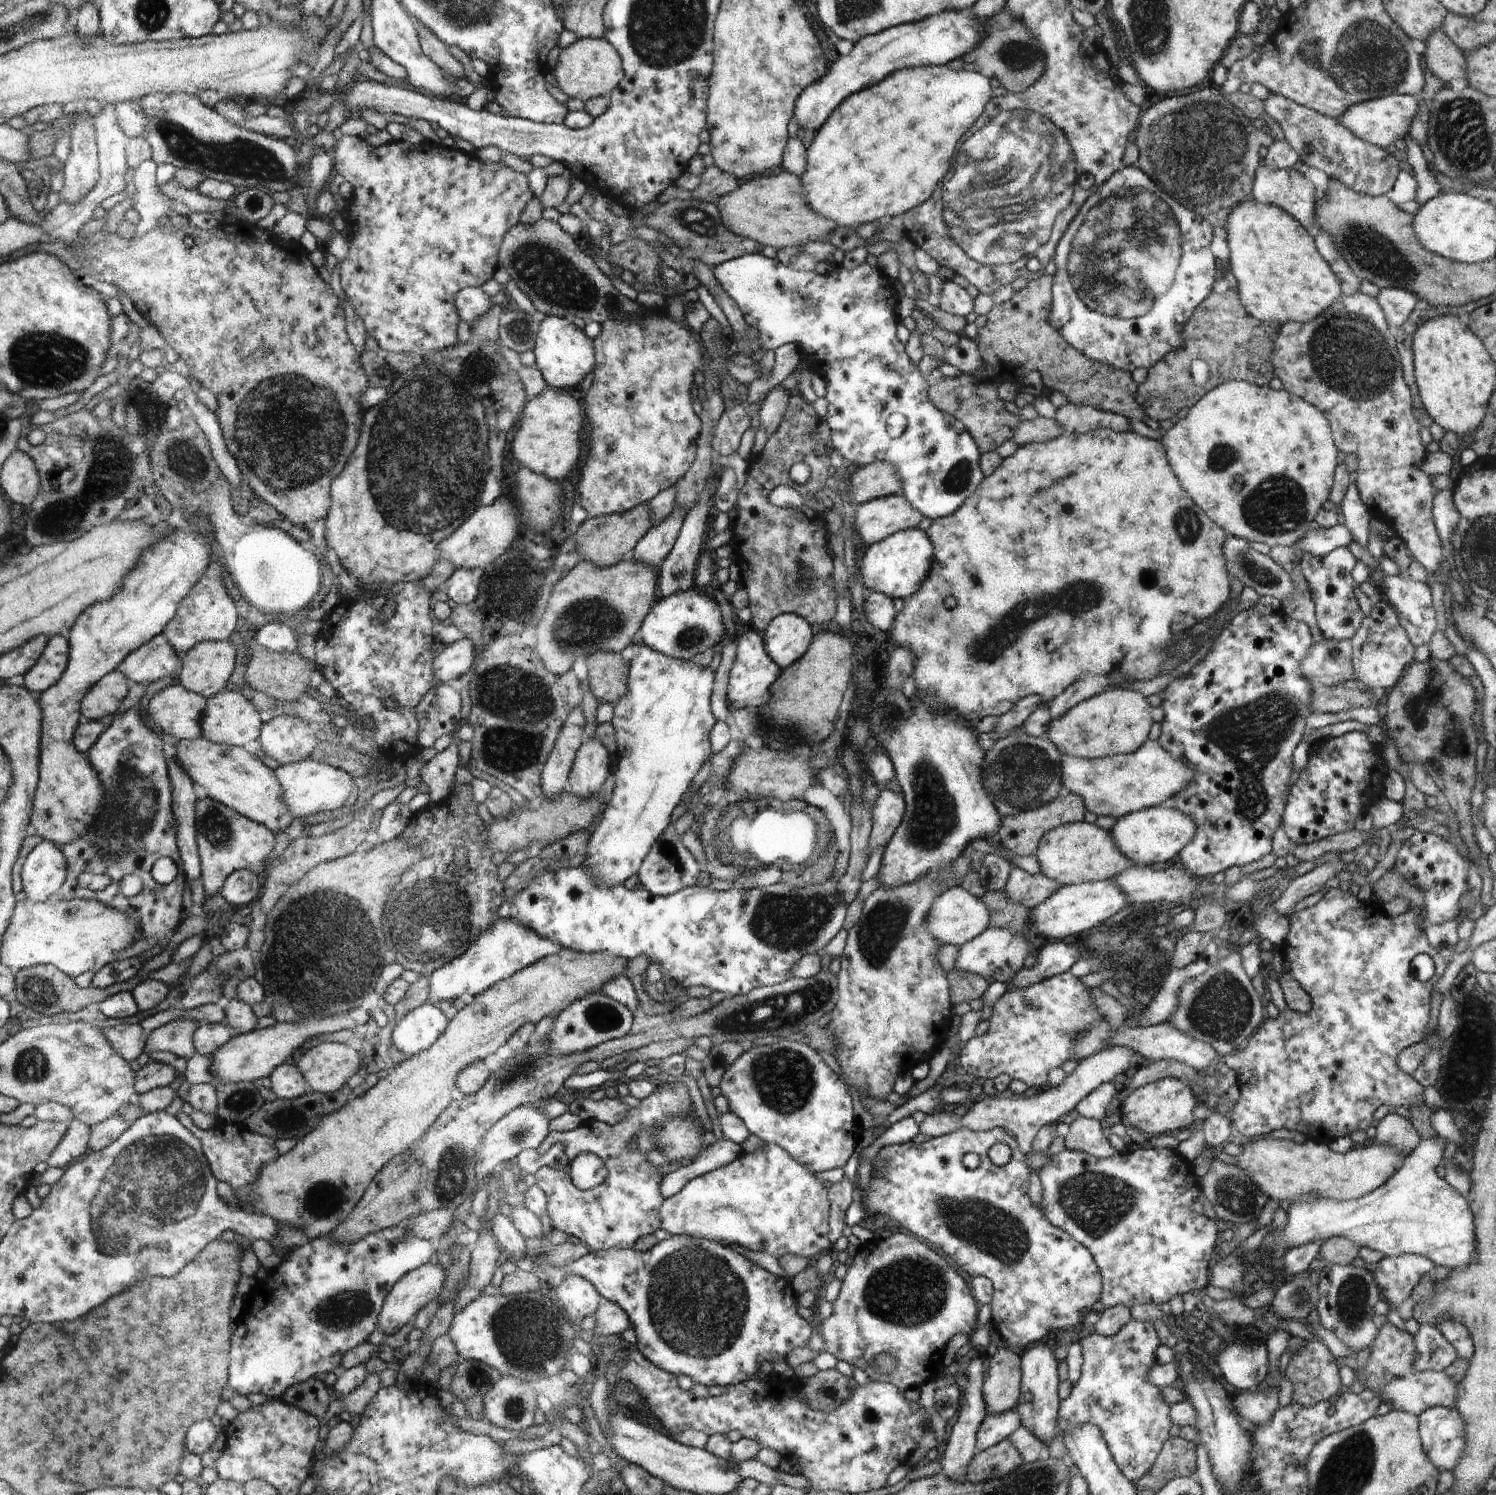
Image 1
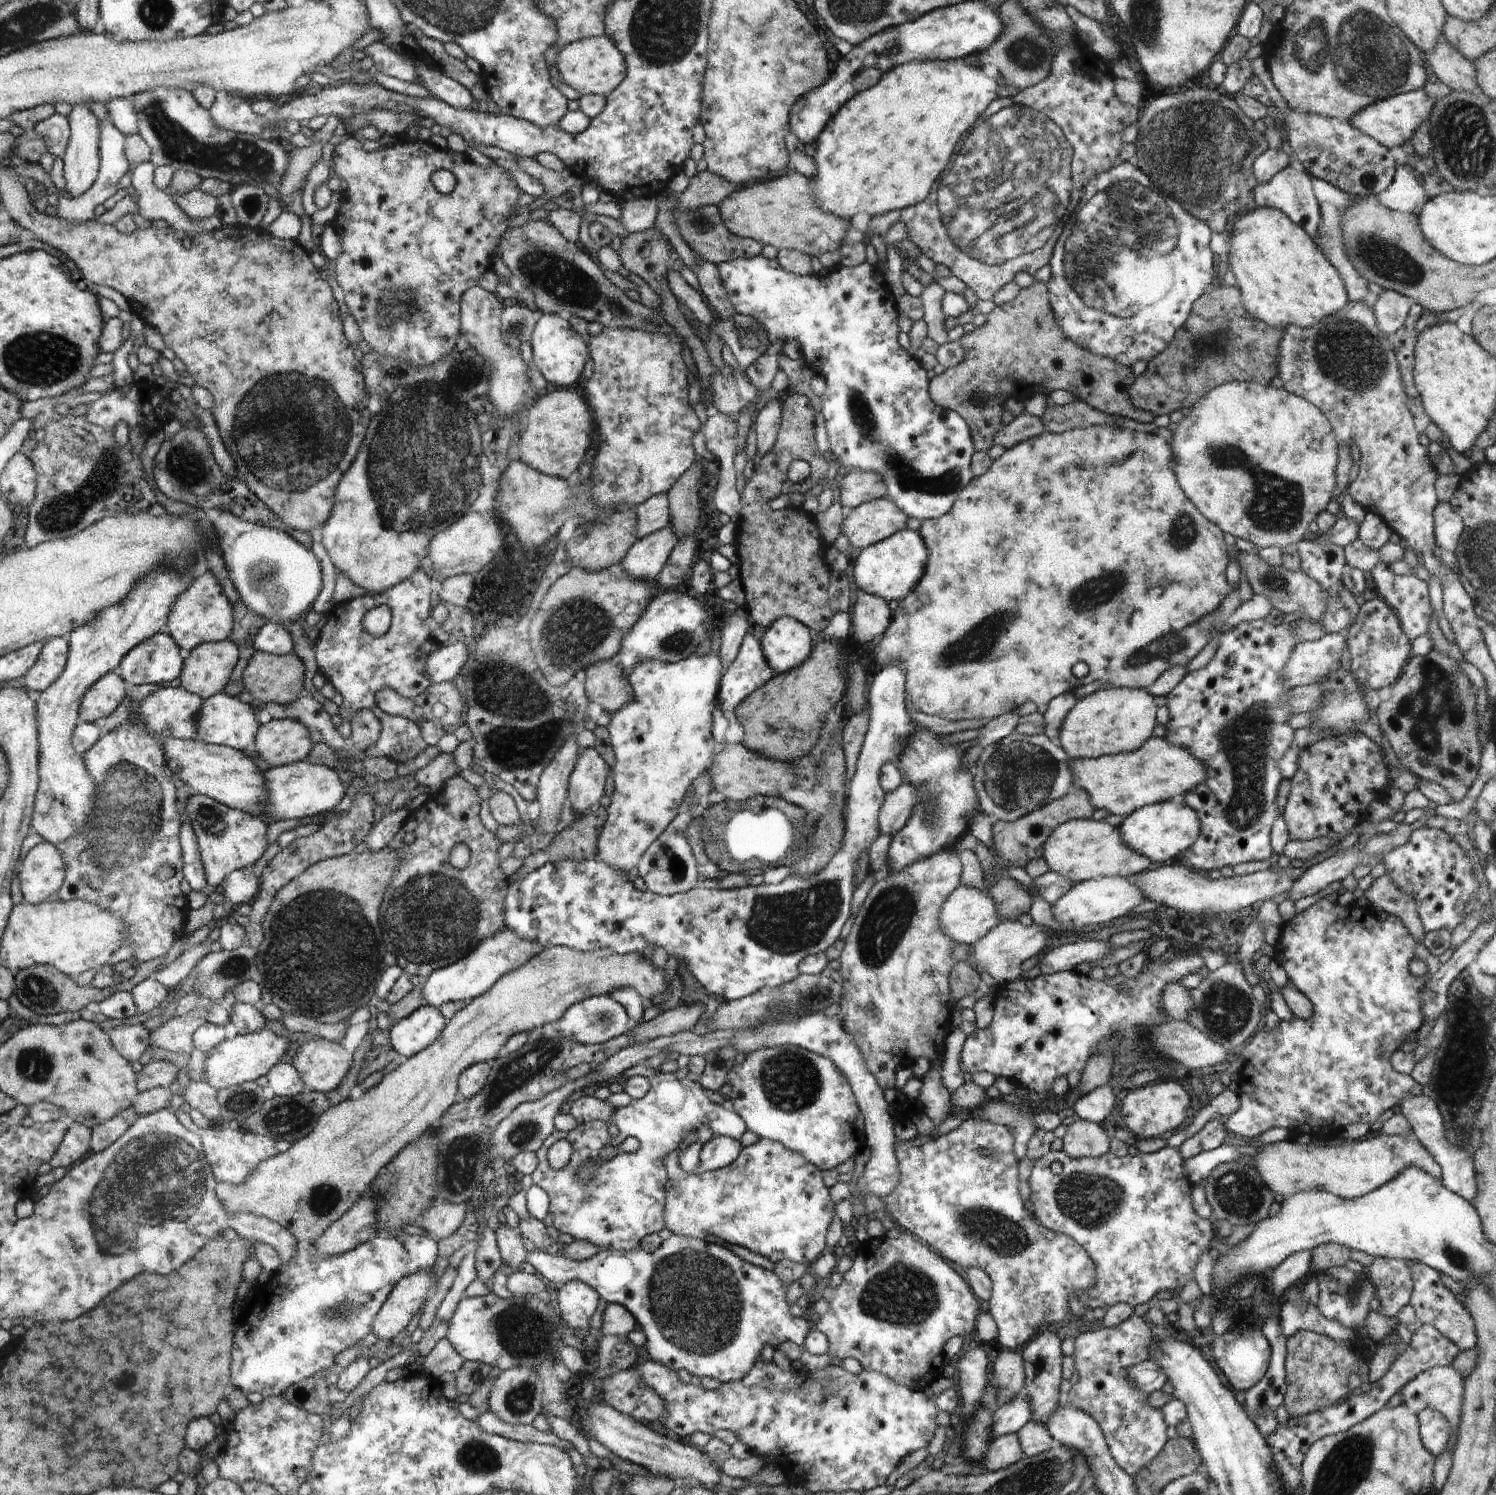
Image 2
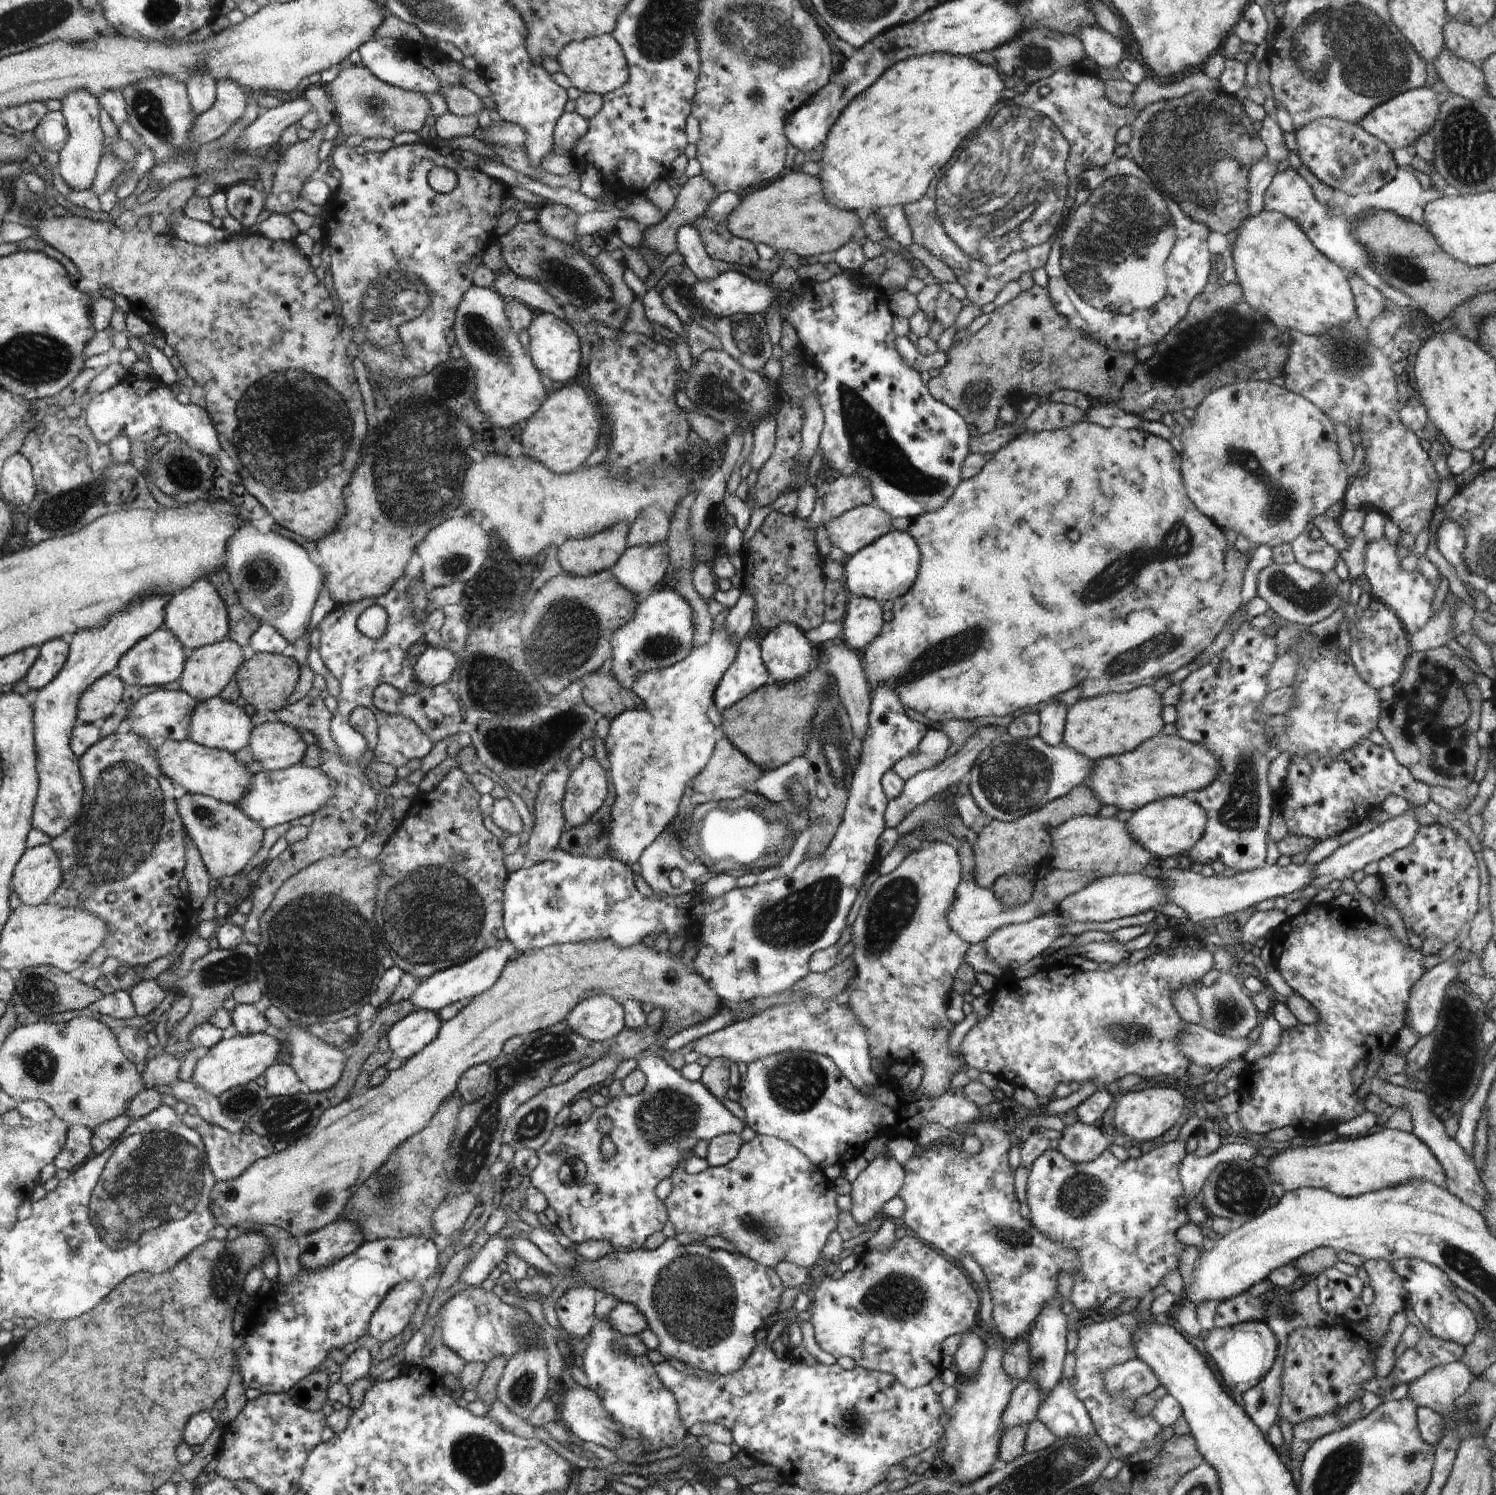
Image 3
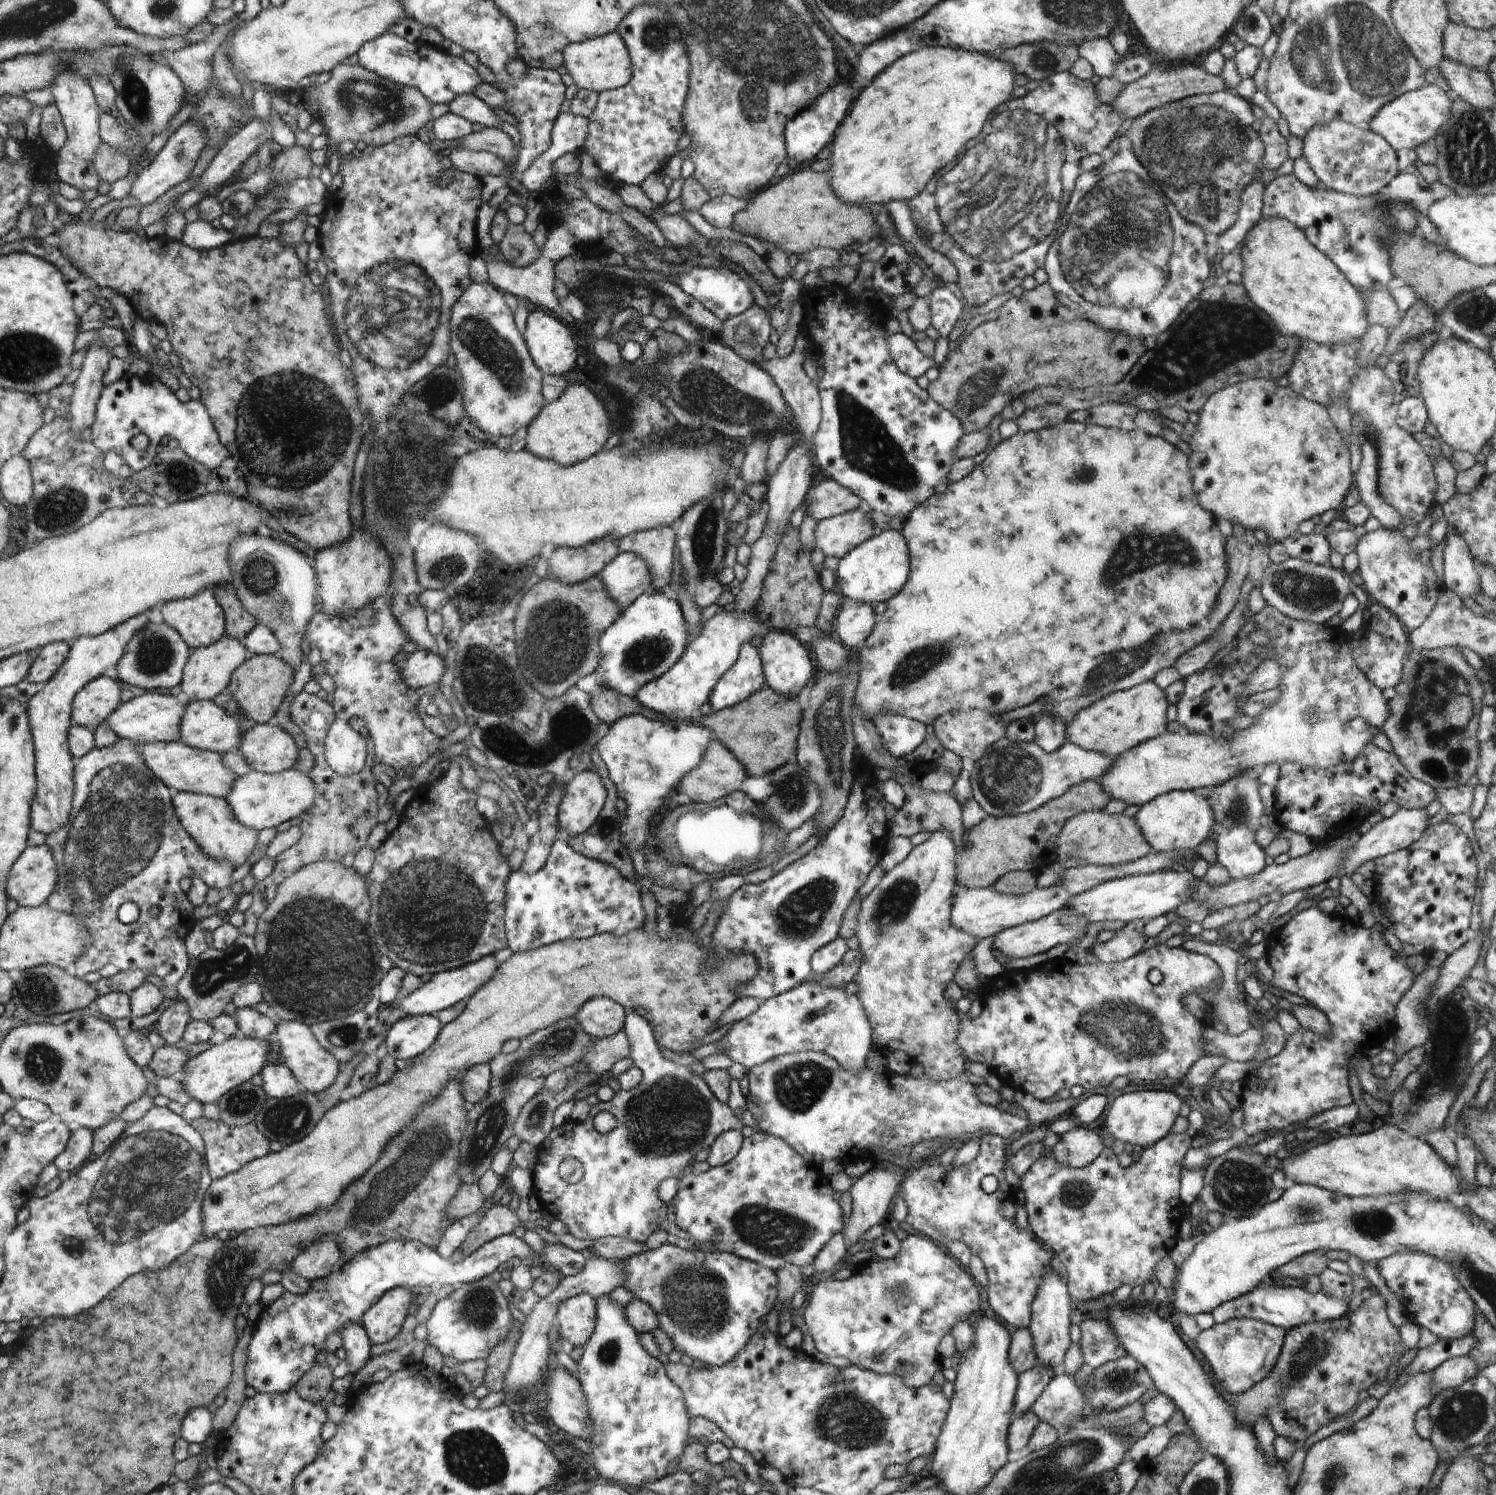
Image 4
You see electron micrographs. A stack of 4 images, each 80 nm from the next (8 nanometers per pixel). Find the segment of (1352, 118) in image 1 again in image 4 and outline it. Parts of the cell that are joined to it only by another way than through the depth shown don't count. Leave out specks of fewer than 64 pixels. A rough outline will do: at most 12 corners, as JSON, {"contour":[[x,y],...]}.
{"contour":[[1428,84],[1388,102],[1367,126],[1394,151],[1449,122],[1452,96]]}

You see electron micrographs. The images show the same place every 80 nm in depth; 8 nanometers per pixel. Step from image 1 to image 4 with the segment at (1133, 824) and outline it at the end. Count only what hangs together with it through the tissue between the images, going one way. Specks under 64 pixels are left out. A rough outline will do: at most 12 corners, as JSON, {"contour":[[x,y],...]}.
{"contour":[[1173,791],[1135,818],[1156,852],[1192,850],[1210,837],[1207,797]]}

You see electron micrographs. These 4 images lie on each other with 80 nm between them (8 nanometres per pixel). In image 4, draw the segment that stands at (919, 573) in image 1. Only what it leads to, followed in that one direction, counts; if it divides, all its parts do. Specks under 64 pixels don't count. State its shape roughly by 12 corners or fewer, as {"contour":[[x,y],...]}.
{"contour":[[879,531],[839,560],[842,598],[876,606],[911,576],[907,540]]}

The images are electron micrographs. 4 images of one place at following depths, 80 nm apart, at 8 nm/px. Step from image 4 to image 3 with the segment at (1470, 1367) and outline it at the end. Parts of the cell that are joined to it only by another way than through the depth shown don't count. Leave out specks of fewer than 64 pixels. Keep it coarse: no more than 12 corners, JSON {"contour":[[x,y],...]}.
{"contour":[[1461,1361],[1409,1384],[1416,1407],[1452,1416],[1474,1376]]}

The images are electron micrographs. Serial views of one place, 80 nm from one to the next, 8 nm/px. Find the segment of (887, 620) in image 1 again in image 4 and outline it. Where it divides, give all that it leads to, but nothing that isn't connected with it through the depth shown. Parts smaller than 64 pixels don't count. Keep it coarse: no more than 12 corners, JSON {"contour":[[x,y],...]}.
{"contour":[[843,597],[833,637],[849,650],[866,641],[877,618],[871,604]]}

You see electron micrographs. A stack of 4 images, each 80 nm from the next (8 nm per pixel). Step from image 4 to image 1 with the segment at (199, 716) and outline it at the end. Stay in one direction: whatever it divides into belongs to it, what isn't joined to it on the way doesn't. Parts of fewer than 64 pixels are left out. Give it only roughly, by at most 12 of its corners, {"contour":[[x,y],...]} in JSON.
{"contour":[[241,692],[207,698],[202,736],[244,747],[260,718]]}

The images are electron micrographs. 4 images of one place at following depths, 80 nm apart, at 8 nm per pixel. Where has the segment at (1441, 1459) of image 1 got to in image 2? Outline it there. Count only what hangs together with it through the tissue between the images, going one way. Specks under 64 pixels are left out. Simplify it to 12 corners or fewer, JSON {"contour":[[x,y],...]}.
{"contour":[[1422,1410],[1420,1438],[1434,1457],[1444,1454],[1452,1434],[1440,1412]]}

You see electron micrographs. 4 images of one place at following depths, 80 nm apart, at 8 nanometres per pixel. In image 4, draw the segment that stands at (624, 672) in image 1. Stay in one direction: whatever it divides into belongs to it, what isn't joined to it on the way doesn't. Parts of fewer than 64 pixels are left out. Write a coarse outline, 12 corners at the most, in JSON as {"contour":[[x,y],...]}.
{"contour":[[600,687],[592,705],[600,722],[613,728],[627,716],[664,720],[612,688]]}

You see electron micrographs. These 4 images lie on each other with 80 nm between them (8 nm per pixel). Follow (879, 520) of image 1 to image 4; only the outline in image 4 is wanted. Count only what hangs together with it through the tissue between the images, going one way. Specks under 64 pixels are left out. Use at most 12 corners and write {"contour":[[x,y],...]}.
{"contour":[[856,509],[820,520],[814,546],[842,559],[878,532]]}

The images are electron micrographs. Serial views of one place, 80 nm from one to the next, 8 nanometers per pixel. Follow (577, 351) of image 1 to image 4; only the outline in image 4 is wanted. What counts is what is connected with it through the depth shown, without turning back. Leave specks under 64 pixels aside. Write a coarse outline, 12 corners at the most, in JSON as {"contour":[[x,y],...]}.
{"contour":[[531,309],[526,333],[535,364],[564,376],[576,342],[554,316]]}

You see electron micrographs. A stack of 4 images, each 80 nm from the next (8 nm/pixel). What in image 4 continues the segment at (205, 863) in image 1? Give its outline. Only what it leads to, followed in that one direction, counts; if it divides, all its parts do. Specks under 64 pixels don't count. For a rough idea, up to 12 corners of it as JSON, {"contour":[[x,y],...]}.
{"contour":[[182,791],[172,798],[192,840],[214,860],[242,866],[259,832],[226,800]]}

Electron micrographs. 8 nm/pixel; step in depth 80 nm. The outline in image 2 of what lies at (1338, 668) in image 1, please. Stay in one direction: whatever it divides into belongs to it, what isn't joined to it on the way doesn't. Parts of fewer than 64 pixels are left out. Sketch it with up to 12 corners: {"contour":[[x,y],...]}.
{"contour":[[1344,636],[1295,646],[1288,686],[1310,685],[1340,668]]}

